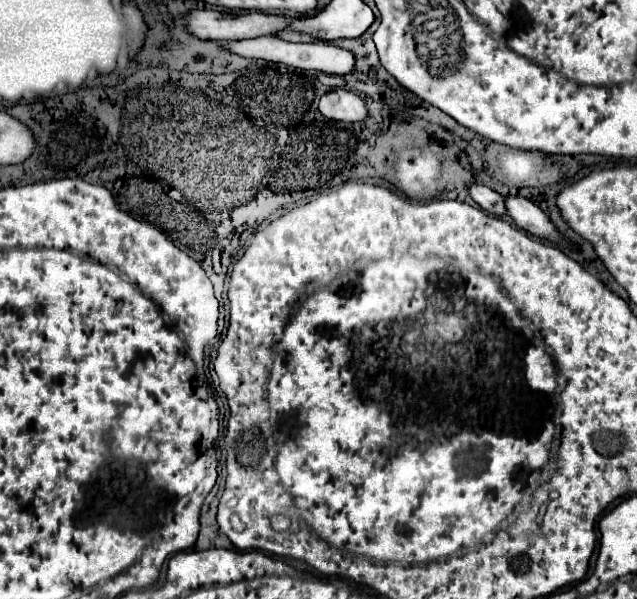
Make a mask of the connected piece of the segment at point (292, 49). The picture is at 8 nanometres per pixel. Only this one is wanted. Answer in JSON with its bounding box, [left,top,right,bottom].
[218,36,356,76]

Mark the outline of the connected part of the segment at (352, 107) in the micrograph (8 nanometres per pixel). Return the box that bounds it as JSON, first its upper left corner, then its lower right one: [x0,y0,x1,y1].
[318,90,366,122]

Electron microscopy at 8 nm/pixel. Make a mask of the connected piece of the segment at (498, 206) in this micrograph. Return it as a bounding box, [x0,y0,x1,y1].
[470,184,506,216]

